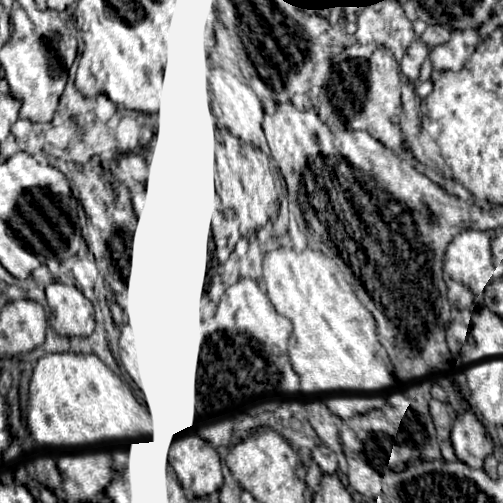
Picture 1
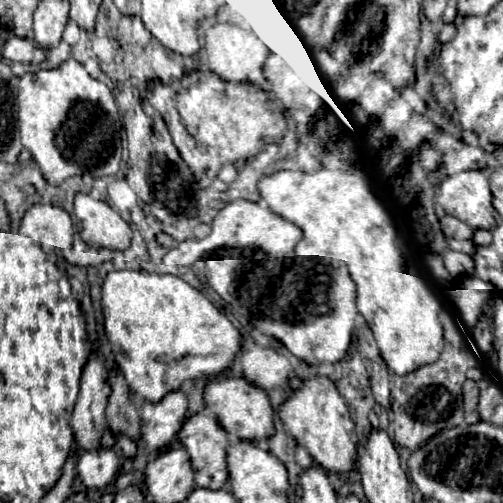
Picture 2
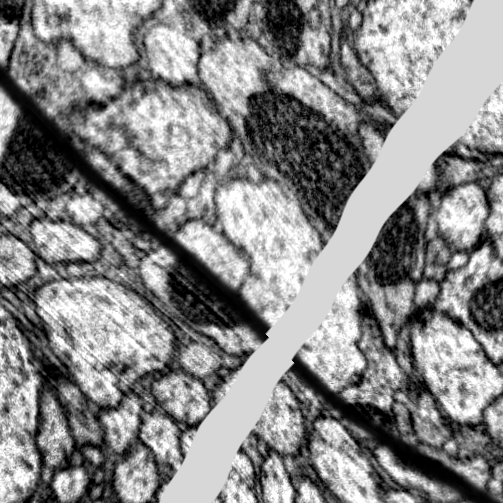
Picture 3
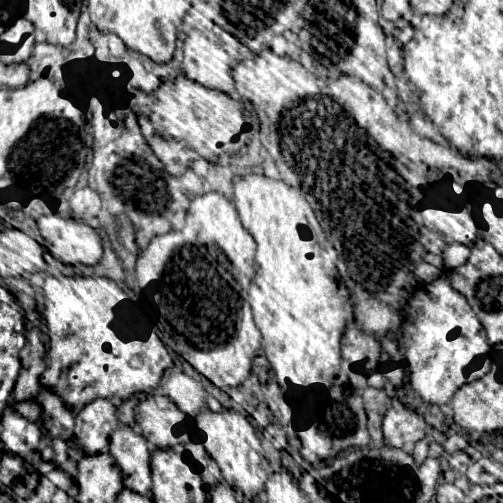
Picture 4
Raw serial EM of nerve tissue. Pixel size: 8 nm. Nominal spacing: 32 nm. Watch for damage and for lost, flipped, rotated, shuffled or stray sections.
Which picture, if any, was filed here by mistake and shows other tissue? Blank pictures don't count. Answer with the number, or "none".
none

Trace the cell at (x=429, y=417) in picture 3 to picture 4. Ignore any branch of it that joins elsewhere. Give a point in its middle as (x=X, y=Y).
(x=404, y=428)

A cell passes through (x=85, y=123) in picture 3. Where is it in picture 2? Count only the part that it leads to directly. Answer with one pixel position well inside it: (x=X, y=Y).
(x=212, y=124)

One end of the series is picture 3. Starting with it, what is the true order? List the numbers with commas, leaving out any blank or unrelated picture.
3, 2, 1, 4

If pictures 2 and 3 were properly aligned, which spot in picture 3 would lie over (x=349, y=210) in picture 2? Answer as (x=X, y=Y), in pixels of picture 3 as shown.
(x=288, y=235)

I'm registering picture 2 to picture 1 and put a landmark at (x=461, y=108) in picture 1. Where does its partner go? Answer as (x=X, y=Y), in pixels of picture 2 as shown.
(x=483, y=57)

